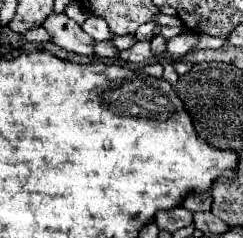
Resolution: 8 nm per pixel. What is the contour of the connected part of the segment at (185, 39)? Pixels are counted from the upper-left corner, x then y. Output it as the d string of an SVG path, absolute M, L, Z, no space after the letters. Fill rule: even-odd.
M182 33L182 35L176 35L176 37L172 37L170 41L168 41L168 51L172 53L172 55L176 55L176 57L182 57L182 55L186 55L188 51L192 51L192 47L198 43L198 35L194 35L194 33Z

